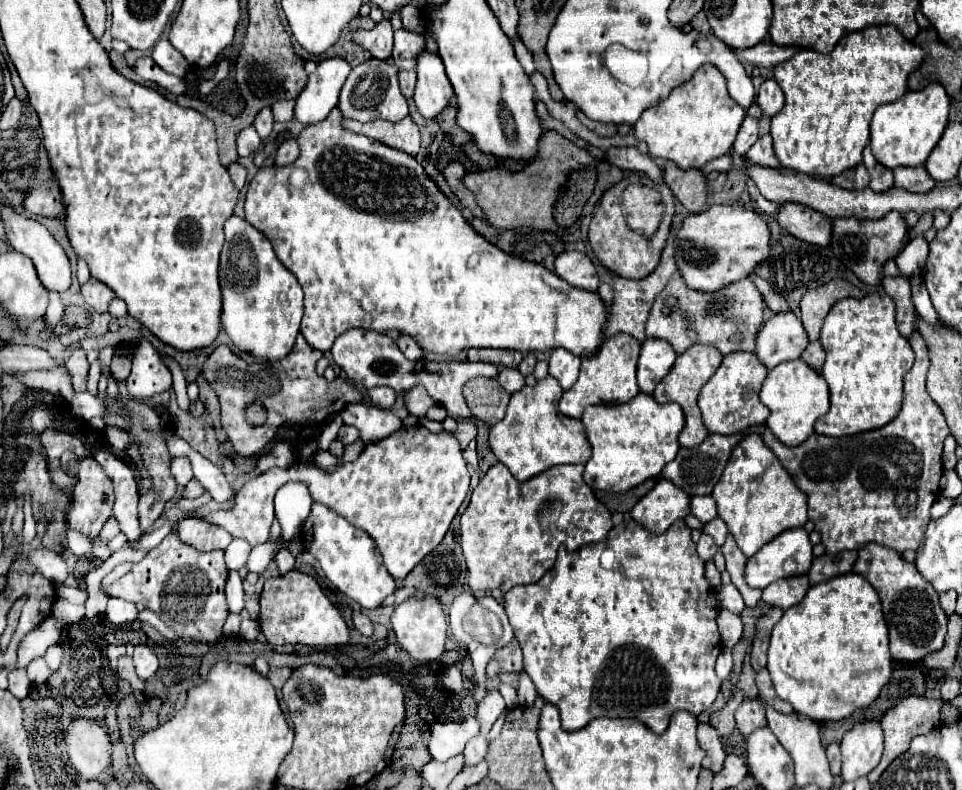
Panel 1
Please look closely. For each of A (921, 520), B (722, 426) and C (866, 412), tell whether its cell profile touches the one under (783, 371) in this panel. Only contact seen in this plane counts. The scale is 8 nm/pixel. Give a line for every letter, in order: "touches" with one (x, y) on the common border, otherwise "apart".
A: touches (784, 443)
B: touches (761, 400)
C: touches (828, 398)

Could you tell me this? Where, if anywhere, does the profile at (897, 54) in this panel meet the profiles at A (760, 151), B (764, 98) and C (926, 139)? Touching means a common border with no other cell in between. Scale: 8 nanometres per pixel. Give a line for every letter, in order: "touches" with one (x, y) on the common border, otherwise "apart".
A: touches (773, 149)
B: touches (783, 97)
C: touches (875, 110)

